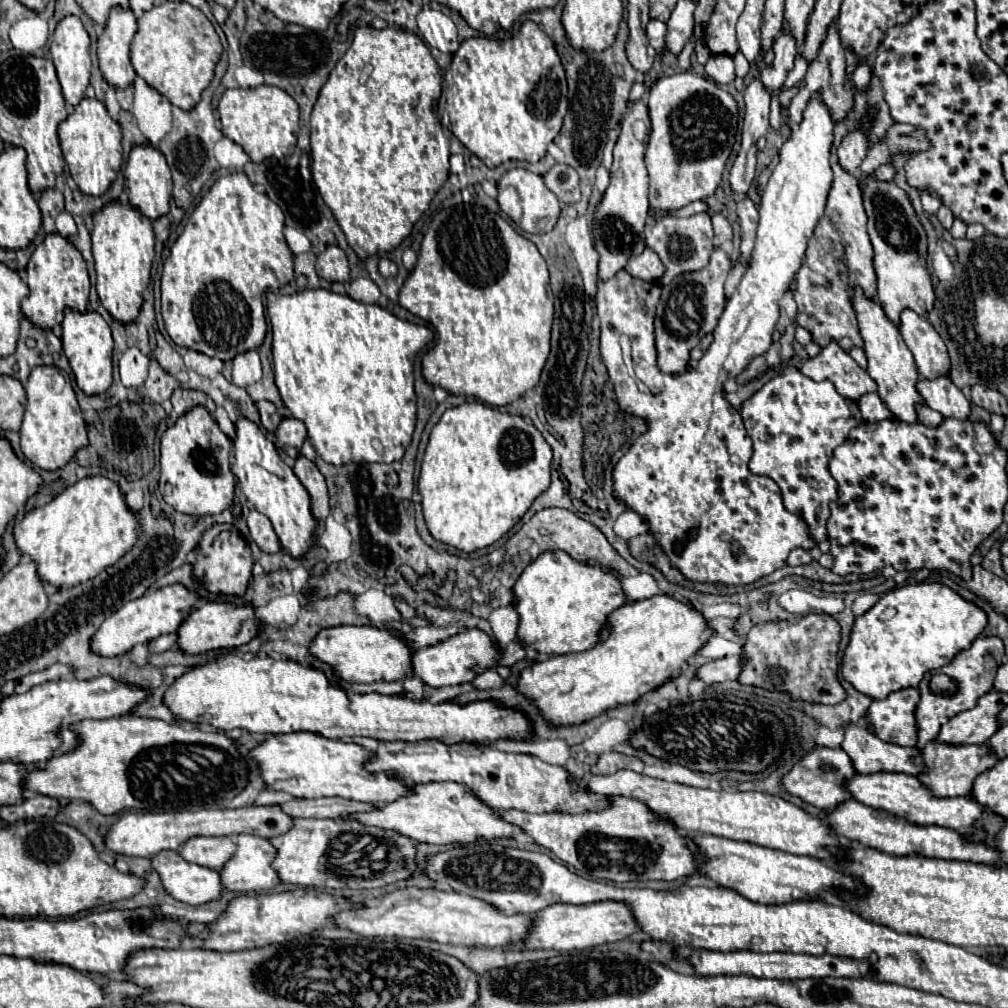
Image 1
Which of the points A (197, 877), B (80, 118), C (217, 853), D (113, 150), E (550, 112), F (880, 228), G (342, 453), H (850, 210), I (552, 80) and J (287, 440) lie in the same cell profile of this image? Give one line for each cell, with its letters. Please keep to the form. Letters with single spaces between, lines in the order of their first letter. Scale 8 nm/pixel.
A
B D
C
E I
F
G
H
J

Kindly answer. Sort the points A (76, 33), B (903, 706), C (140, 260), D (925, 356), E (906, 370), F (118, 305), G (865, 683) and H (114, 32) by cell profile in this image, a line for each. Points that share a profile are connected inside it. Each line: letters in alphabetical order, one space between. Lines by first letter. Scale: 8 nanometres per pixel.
A
B
C F
D
E
G
H

